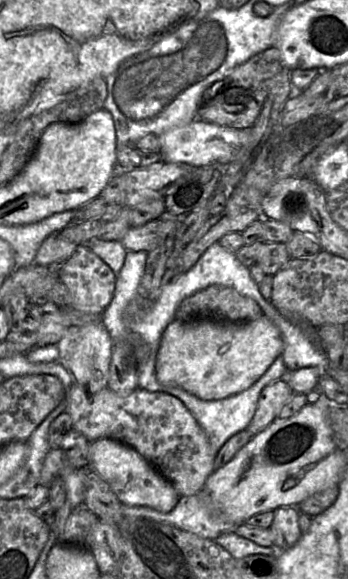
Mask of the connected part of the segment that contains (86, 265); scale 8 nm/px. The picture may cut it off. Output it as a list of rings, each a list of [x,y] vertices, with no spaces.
[[[79,244],[73,255],[59,267],[58,279],[70,293],[71,308],[102,315],[113,299],[117,274],[87,244]]]

